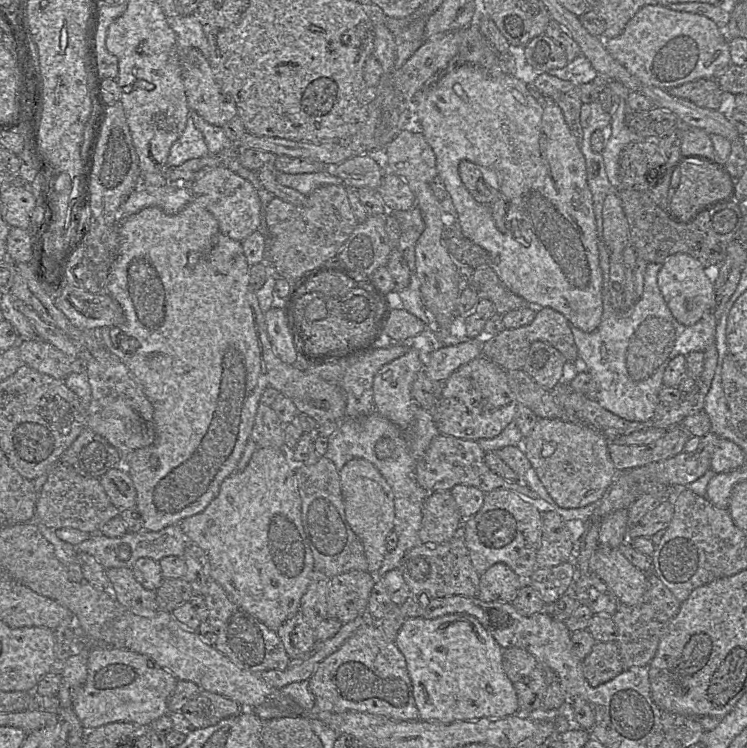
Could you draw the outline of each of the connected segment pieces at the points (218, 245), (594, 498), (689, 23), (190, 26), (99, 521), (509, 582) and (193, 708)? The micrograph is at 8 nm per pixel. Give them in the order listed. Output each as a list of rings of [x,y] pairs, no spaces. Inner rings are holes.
[[[192,200],[180,212],[176,214],[172,214],[172,215],[166,214],[160,208],[148,207],[128,217],[122,217],[119,223],[119,227],[118,227],[118,244],[119,245],[118,245],[117,256],[110,268],[107,281],[105,283],[105,292],[108,293],[121,306],[124,312],[124,315],[125,315],[125,322],[120,325],[102,327],[98,329],[98,333],[99,333],[100,339],[105,344],[105,346],[109,349],[109,351],[113,353],[114,355],[116,355],[127,366],[127,368],[130,370],[133,376],[141,383],[147,398],[149,399],[149,401],[151,402],[153,406],[153,418],[154,418],[155,430],[156,430],[154,442],[147,447],[140,448],[140,449],[133,451],[128,456],[128,459],[124,461],[123,466],[126,468],[127,472],[129,473],[133,481],[133,484],[135,486],[135,489],[136,489],[136,506],[135,507],[138,509],[140,515],[142,516],[143,529],[147,531],[159,531],[169,525],[178,524],[181,520],[183,520],[186,517],[193,516],[193,515],[196,515],[202,512],[208,506],[208,504],[217,496],[221,483],[228,476],[230,476],[237,470],[237,464],[242,456],[242,453],[244,451],[247,441],[250,439],[250,434],[251,434],[251,431],[254,425],[255,415],[256,415],[258,405],[260,403],[261,395],[266,388],[273,387],[276,390],[278,390],[280,393],[287,396],[289,399],[293,401],[293,403],[297,407],[298,413],[305,413],[309,415],[318,423],[318,425],[326,421],[340,422],[341,420],[346,418],[345,417],[346,398],[345,398],[345,394],[342,388],[340,387],[338,383],[330,383],[322,379],[317,374],[314,374],[311,372],[305,372],[304,371],[305,369],[295,368],[293,365],[283,362],[276,355],[275,350],[273,349],[273,346],[268,336],[264,313],[260,309],[255,291],[252,289],[250,282],[249,282],[250,280],[249,267],[250,266],[247,263],[241,242],[238,240],[231,239],[230,237],[224,235],[219,229],[219,225],[218,225],[216,218],[208,210],[202,207],[200,204]],[[119,334],[121,335],[120,336],[121,338],[127,337],[127,338],[132,338],[134,340],[137,340],[138,342],[135,342],[135,349],[132,348],[133,344],[128,343],[128,342],[122,342],[122,346],[121,346],[121,344],[119,344],[119,342],[116,339],[116,337]]]
[[[539,418],[521,447],[554,502],[572,509],[599,501],[619,473],[610,458],[608,444],[601,431],[587,424]]]
[[[646,5],[617,37],[604,40],[607,51],[642,83],[665,90],[700,78],[716,79],[731,63],[728,37],[711,19],[694,13]]]
[[[195,14],[167,17],[167,23],[176,35],[179,48],[194,47],[209,58],[210,46]]]
[[[60,461],[48,471],[47,480],[36,500],[36,522],[53,530],[73,528],[95,534],[117,515],[120,515],[120,510],[111,502],[99,479],[81,476],[71,466]]]
[[[498,562],[480,574],[477,597],[485,602],[512,602],[524,584],[508,565]]]
[[[202,690],[182,707],[181,712],[194,729],[202,729],[236,716],[243,710],[243,707],[229,698]]]

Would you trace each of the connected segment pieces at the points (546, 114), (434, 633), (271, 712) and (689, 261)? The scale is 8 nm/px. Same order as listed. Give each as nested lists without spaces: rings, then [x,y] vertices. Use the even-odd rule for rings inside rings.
[[[464,64],[443,75],[435,84],[418,91],[413,97],[413,118],[416,129],[422,133],[434,152],[437,175],[442,180],[458,215],[462,234],[488,253],[488,265],[495,271],[501,282],[514,294],[522,297],[528,305],[550,307],[563,314],[570,325],[590,333],[597,329],[602,316],[602,273],[598,258],[596,219],[592,194],[587,183],[584,156],[578,141],[571,133],[561,108],[554,100],[541,94],[533,83],[525,83],[513,75],[490,75],[483,69]],[[470,161],[497,175],[498,191],[503,199],[494,200],[488,205],[477,202],[463,184],[459,172],[459,163]]]
[[[474,616],[406,618],[395,643],[406,660],[420,720],[453,723],[518,713],[516,690],[503,669],[503,648]]]
[[[309,680],[293,682],[282,687],[278,692],[278,699],[251,711],[262,721],[315,712],[315,699],[309,689]]]
[[[678,253],[666,259],[658,272],[657,284],[671,314],[684,326],[696,324],[713,308],[713,274],[687,254]]]

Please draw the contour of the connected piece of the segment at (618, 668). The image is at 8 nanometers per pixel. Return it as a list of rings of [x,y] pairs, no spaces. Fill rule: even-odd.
[[[595,642],[591,652],[582,660],[582,673],[593,687],[613,679],[623,670],[616,642]]]

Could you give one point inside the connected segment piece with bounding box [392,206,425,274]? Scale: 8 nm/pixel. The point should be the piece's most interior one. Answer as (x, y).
(411, 223)

